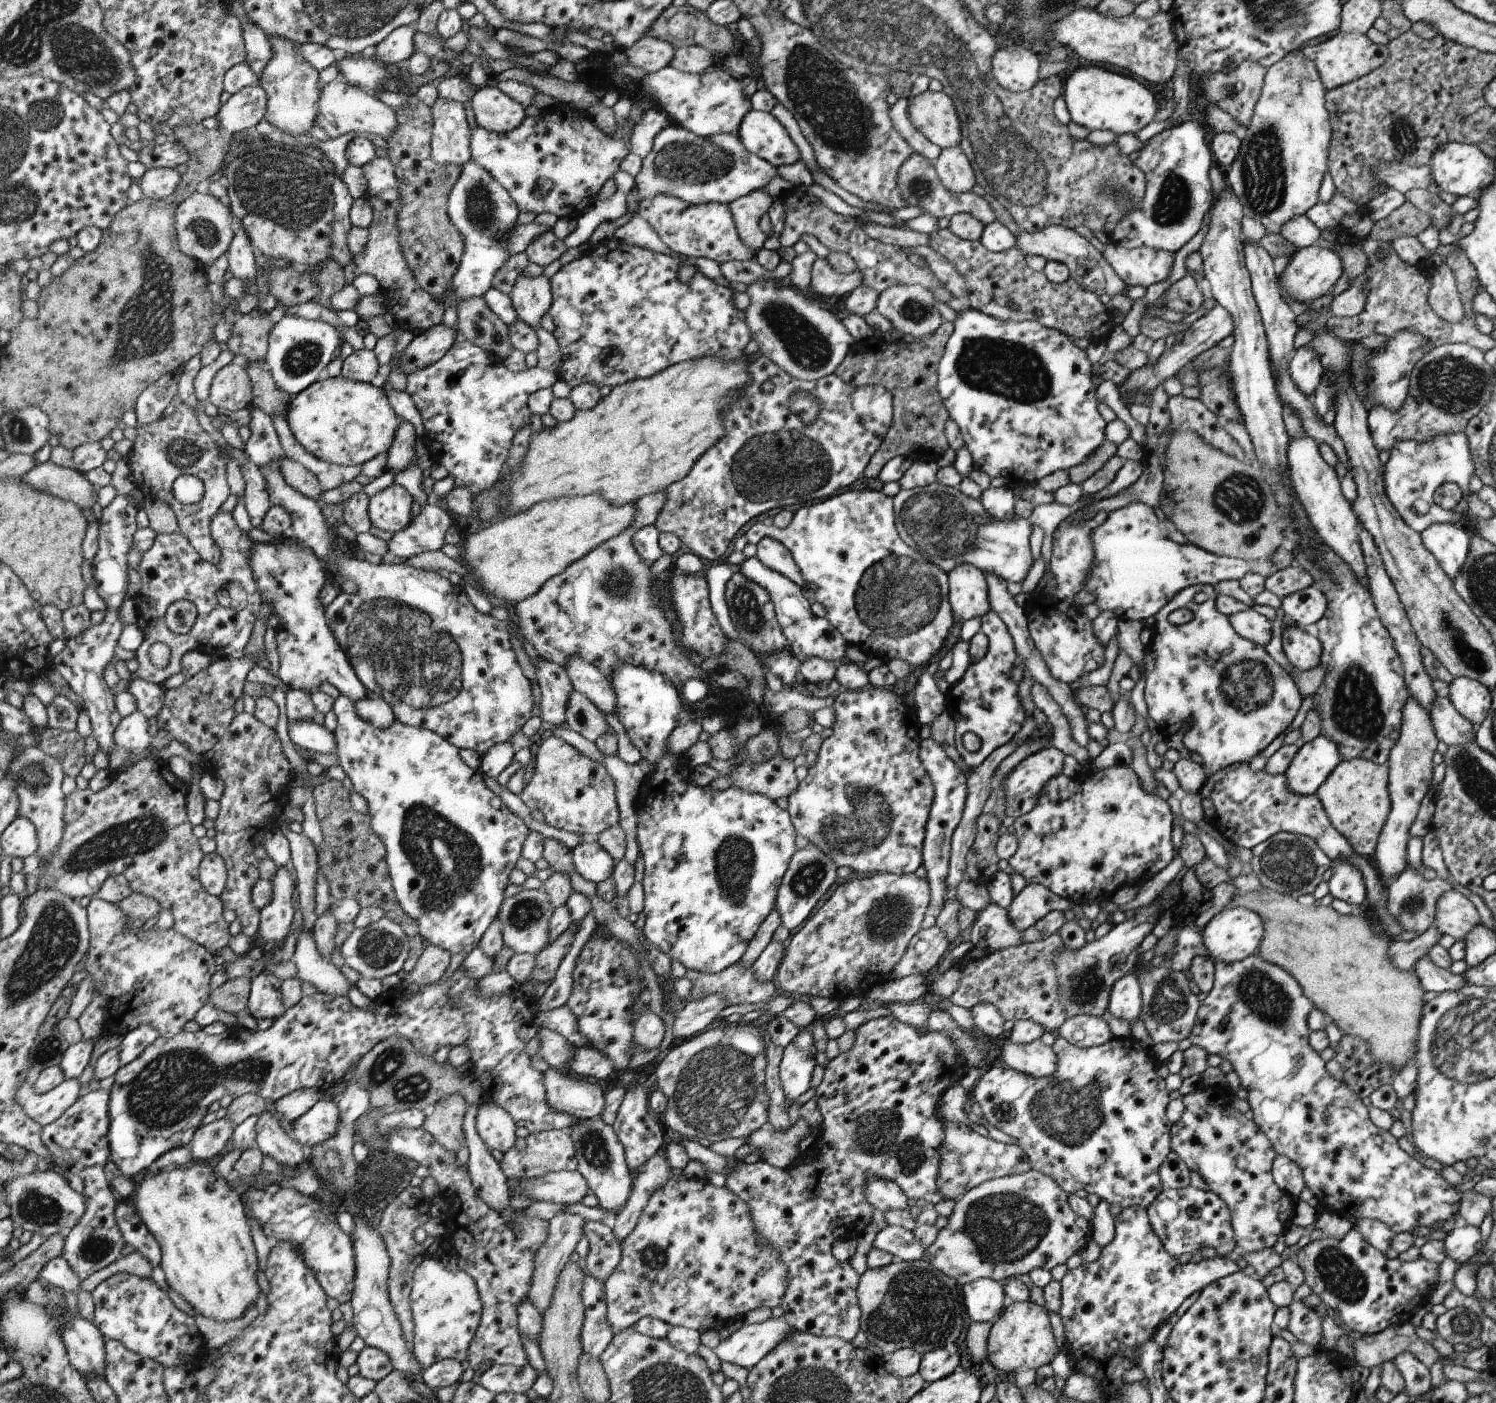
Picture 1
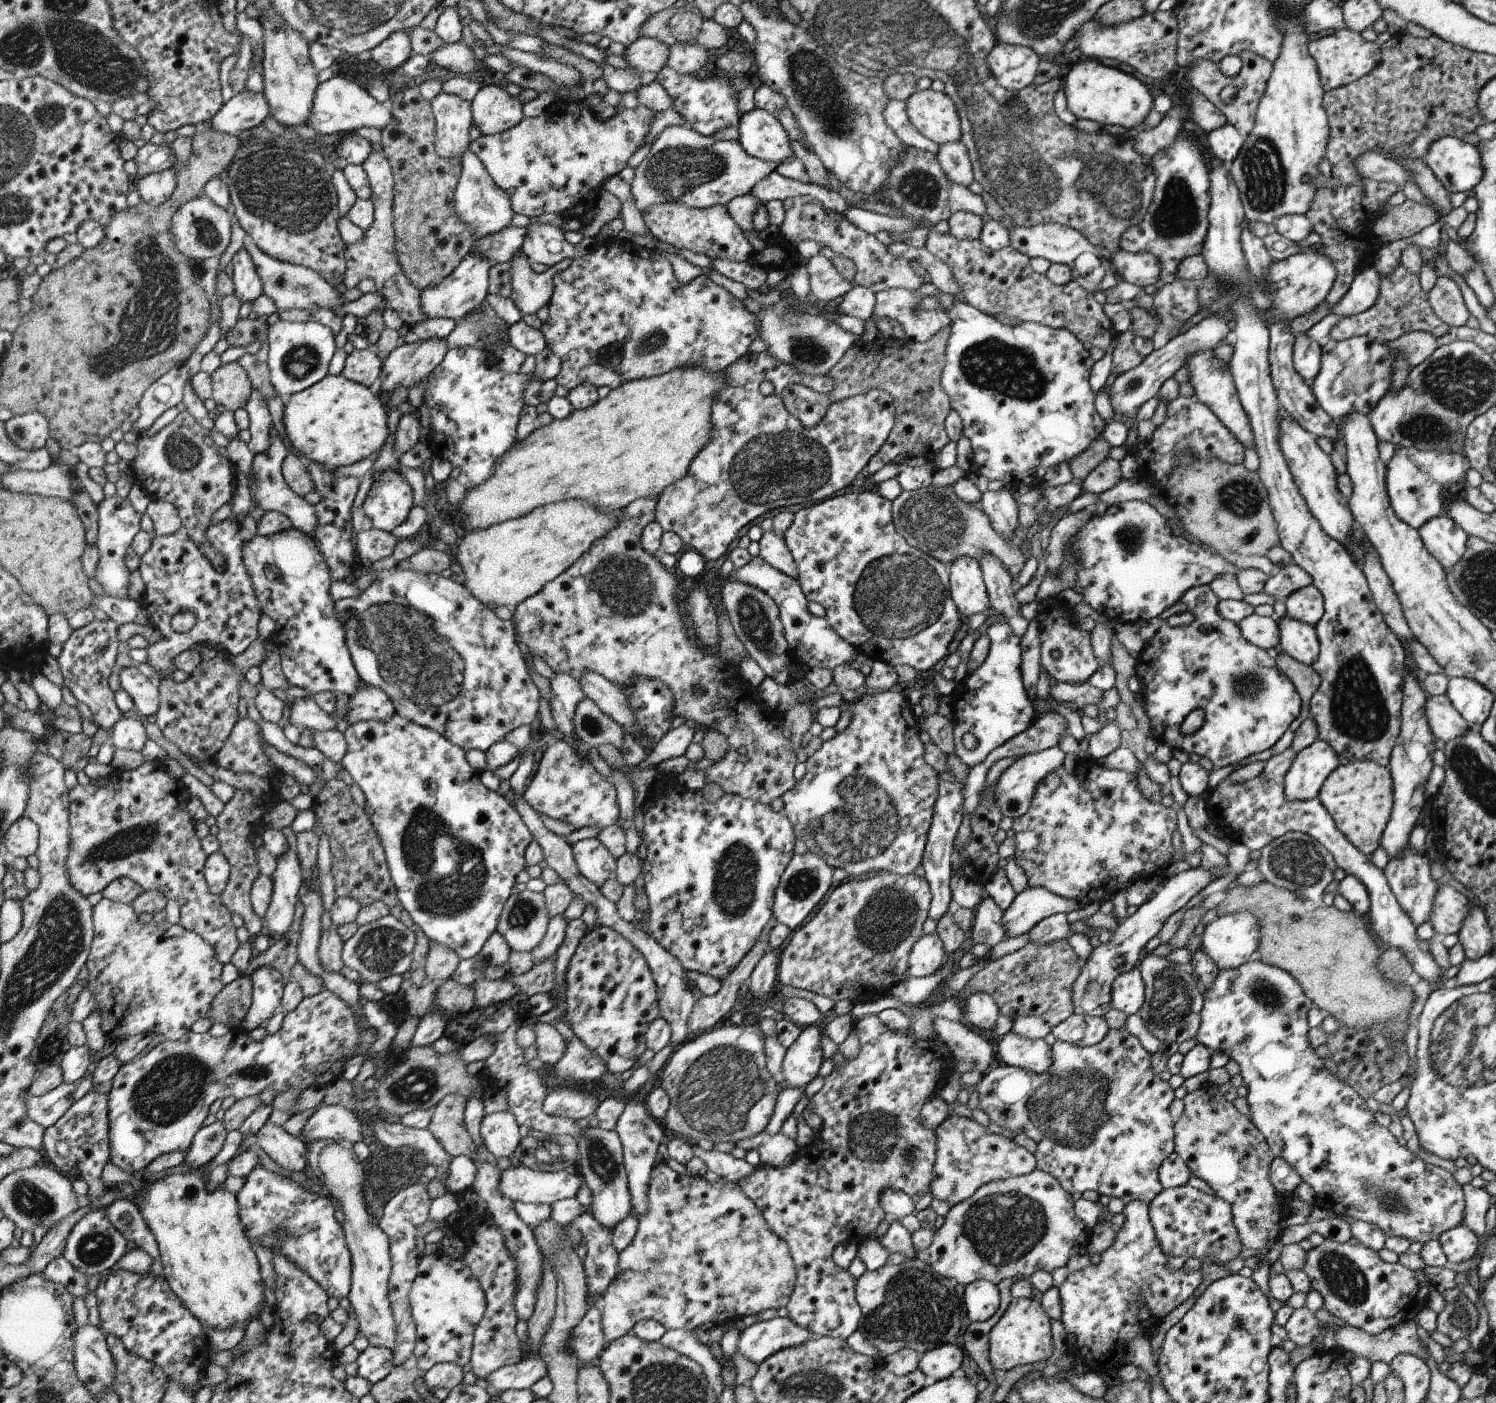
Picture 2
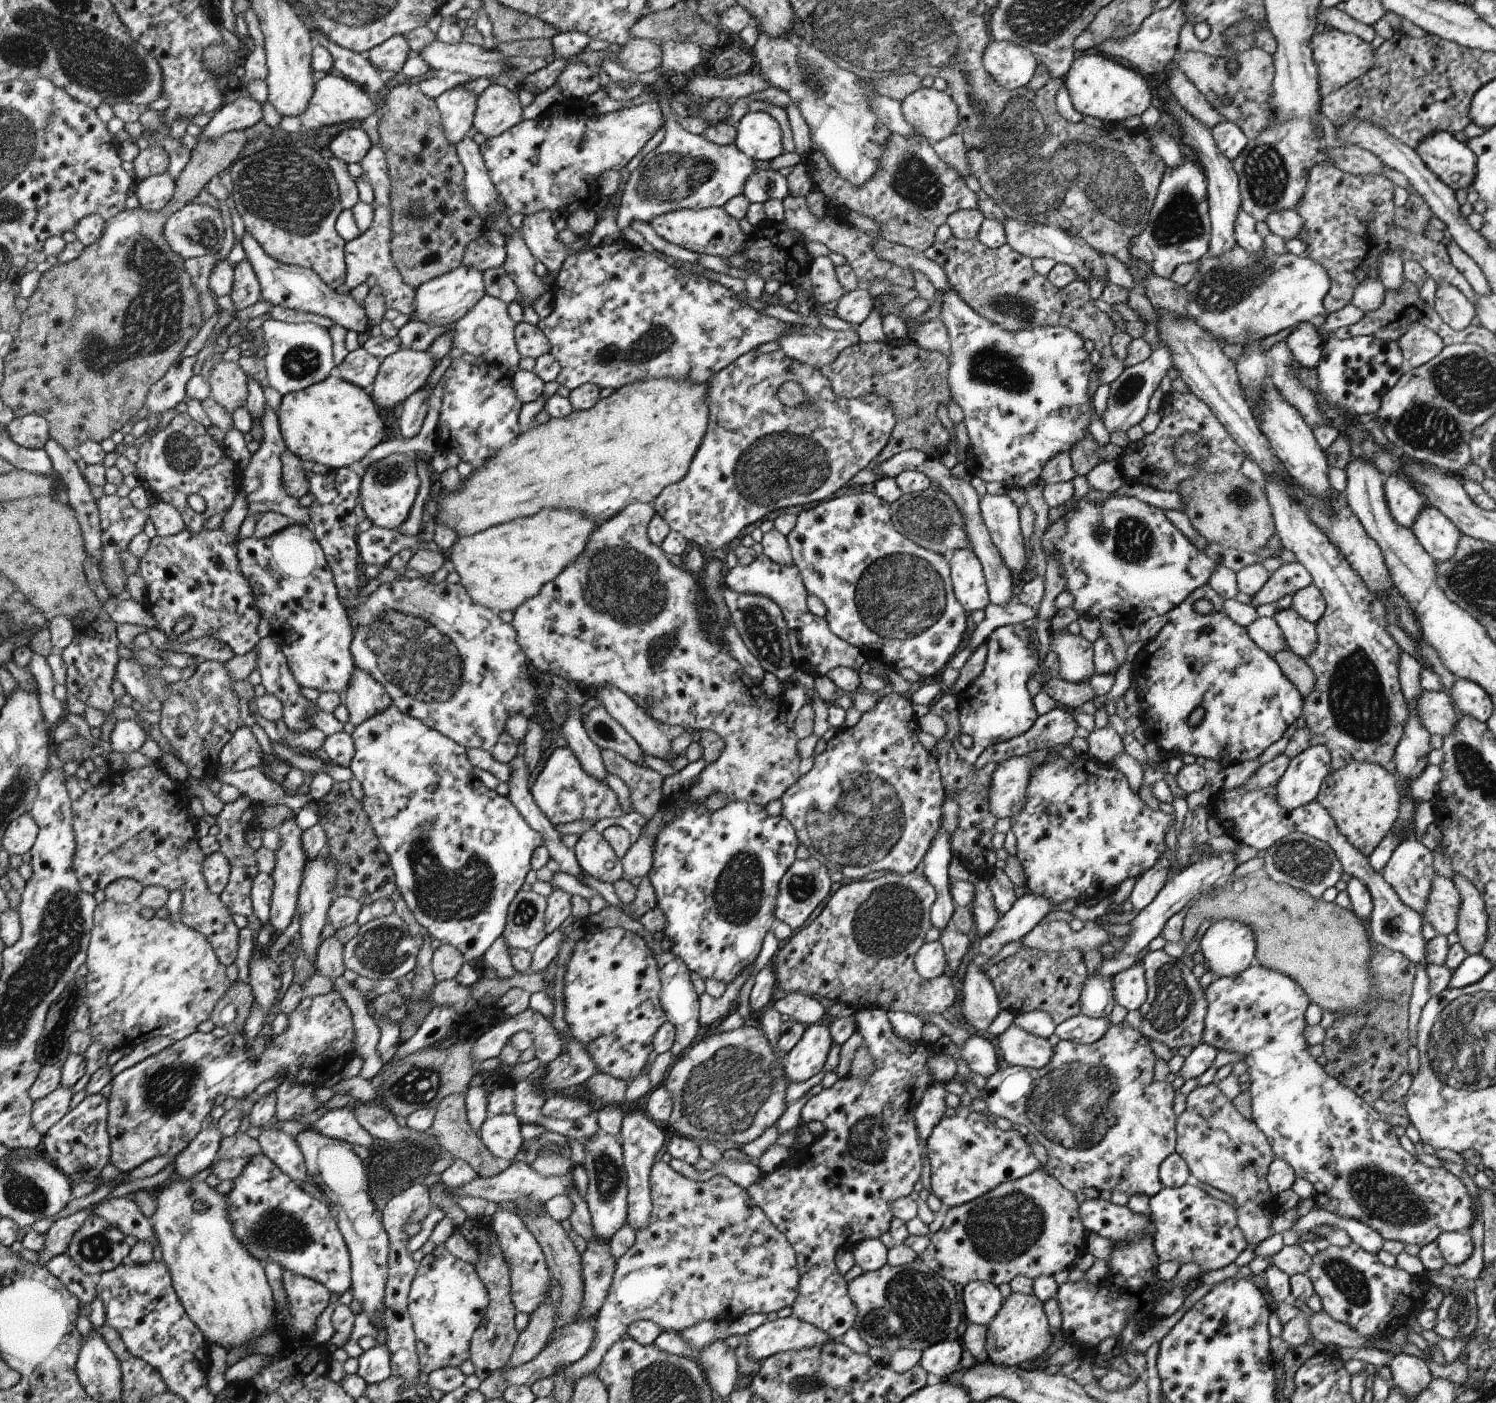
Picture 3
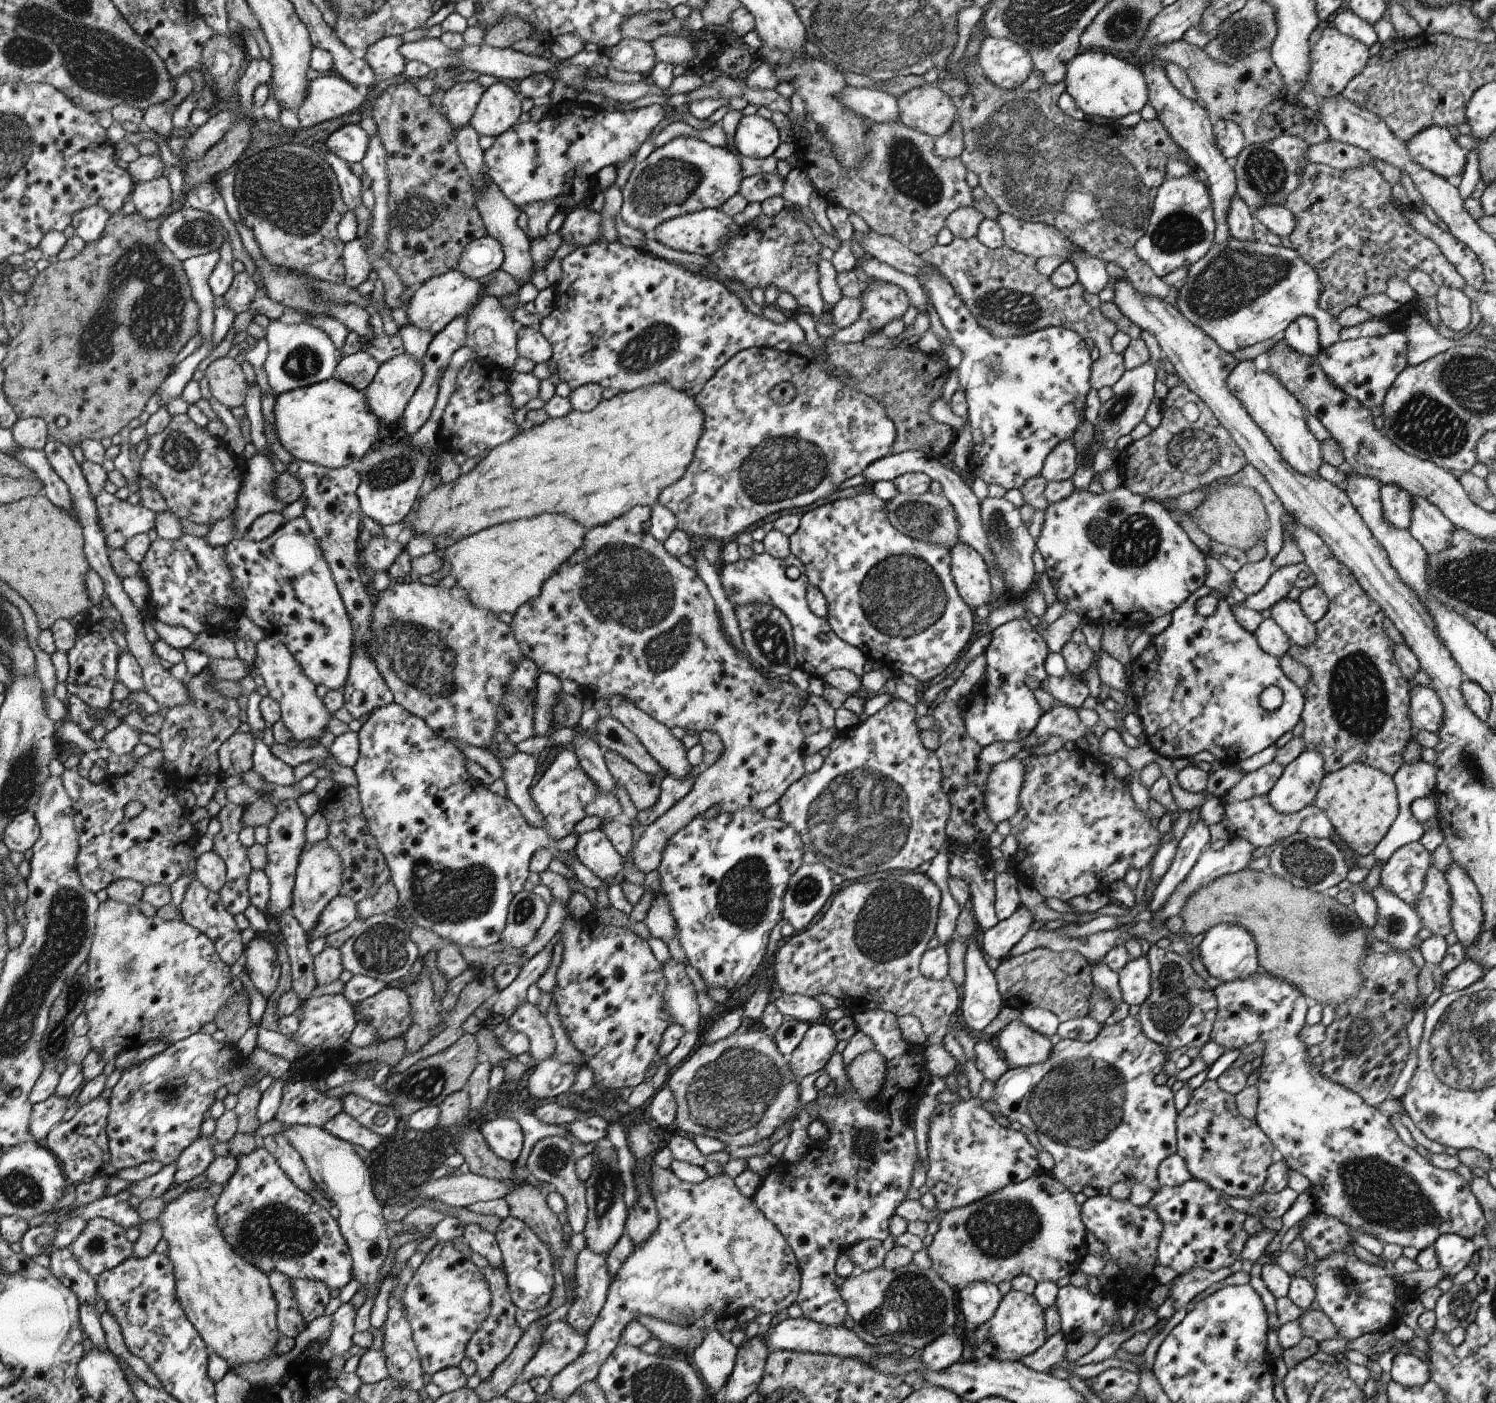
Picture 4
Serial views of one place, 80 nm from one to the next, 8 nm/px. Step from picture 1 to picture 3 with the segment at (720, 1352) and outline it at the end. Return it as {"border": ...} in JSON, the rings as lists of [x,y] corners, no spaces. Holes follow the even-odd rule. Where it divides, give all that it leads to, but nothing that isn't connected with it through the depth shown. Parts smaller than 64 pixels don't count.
{"border":[[[788,1317],[766,1322],[747,1334],[747,1348],[752,1359],[762,1362],[768,1357],[790,1350],[822,1346],[828,1334],[802,1319]]]}

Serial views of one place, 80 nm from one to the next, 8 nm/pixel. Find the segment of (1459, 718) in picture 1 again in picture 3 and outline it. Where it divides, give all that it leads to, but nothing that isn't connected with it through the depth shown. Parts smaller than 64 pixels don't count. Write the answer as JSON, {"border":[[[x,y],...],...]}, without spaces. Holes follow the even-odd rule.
{"border":[[[1423,690],[1422,696],[1418,696],[1416,710],[1418,710],[1418,718],[1421,718],[1422,726],[1430,732],[1430,735],[1442,738],[1454,730],[1456,720],[1458,720],[1450,696],[1443,691],[1426,692]]]}

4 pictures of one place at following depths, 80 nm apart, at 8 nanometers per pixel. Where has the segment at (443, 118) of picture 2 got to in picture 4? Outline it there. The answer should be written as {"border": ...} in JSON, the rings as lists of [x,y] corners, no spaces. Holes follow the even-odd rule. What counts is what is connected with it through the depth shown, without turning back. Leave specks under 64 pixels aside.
{"border":[[[472,80],[472,82],[457,82],[444,94],[442,110],[455,132],[462,126],[470,124],[485,90],[478,80]]]}

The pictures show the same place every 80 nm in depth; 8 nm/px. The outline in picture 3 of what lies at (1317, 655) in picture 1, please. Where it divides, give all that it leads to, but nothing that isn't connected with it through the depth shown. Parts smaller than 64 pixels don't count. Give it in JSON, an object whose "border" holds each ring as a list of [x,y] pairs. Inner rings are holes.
{"border":[[[1292,608],[1277,610],[1273,618],[1284,636],[1286,649],[1290,652],[1294,652],[1299,658],[1306,660],[1316,650],[1318,636],[1314,623],[1304,620]]]}

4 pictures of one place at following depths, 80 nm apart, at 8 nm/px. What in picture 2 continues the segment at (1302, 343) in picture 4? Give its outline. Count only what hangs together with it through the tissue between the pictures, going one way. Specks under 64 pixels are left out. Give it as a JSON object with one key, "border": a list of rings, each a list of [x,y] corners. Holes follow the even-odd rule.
{"border":[[[1302,333],[1296,335],[1293,346],[1293,366],[1300,378],[1311,385],[1321,368],[1322,350],[1316,340]]]}

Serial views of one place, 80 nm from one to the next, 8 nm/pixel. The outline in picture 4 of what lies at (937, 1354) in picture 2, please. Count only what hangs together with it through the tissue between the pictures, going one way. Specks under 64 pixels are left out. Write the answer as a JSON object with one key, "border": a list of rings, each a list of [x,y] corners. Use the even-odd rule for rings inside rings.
{"border":[[[951,1332],[940,1336],[938,1340],[934,1340],[932,1344],[924,1348],[921,1357],[922,1364],[932,1372],[946,1370],[948,1366],[961,1361],[963,1341],[960,1335]]]}

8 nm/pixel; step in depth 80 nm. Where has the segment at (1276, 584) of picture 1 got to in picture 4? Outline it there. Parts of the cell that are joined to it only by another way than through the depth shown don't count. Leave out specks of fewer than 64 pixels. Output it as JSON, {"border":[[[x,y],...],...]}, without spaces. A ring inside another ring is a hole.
{"border":[[[1305,562],[1278,568],[1264,588],[1257,594],[1248,595],[1238,606],[1250,608],[1260,615],[1264,610],[1275,606],[1282,598],[1288,596],[1293,588],[1300,588],[1302,591],[1317,585],[1316,576],[1312,574]]]}

